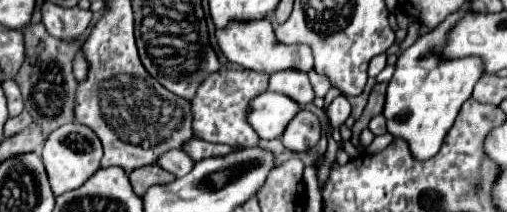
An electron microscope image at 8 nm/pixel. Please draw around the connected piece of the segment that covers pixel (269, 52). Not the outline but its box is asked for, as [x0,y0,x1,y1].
[216,20,312,74]

